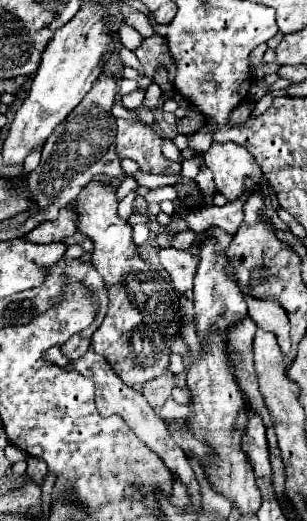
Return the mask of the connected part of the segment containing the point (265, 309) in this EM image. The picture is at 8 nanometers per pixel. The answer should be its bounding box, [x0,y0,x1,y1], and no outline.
[245,296,291,350]

